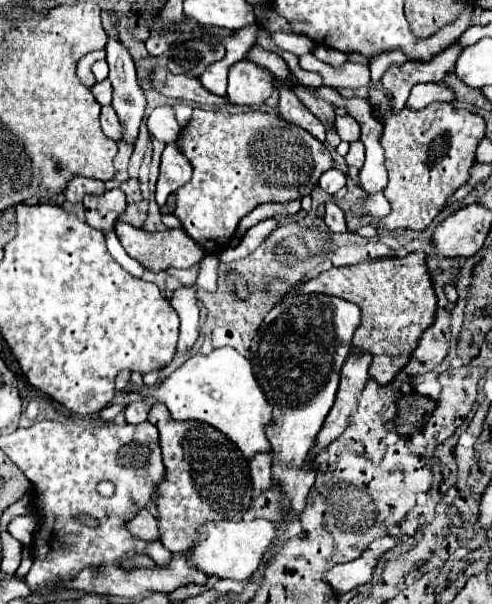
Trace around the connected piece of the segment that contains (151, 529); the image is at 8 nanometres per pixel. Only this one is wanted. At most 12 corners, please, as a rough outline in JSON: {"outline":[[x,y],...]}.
{"outline":[[147,511],[127,525],[133,537],[159,541],[157,519]]}

